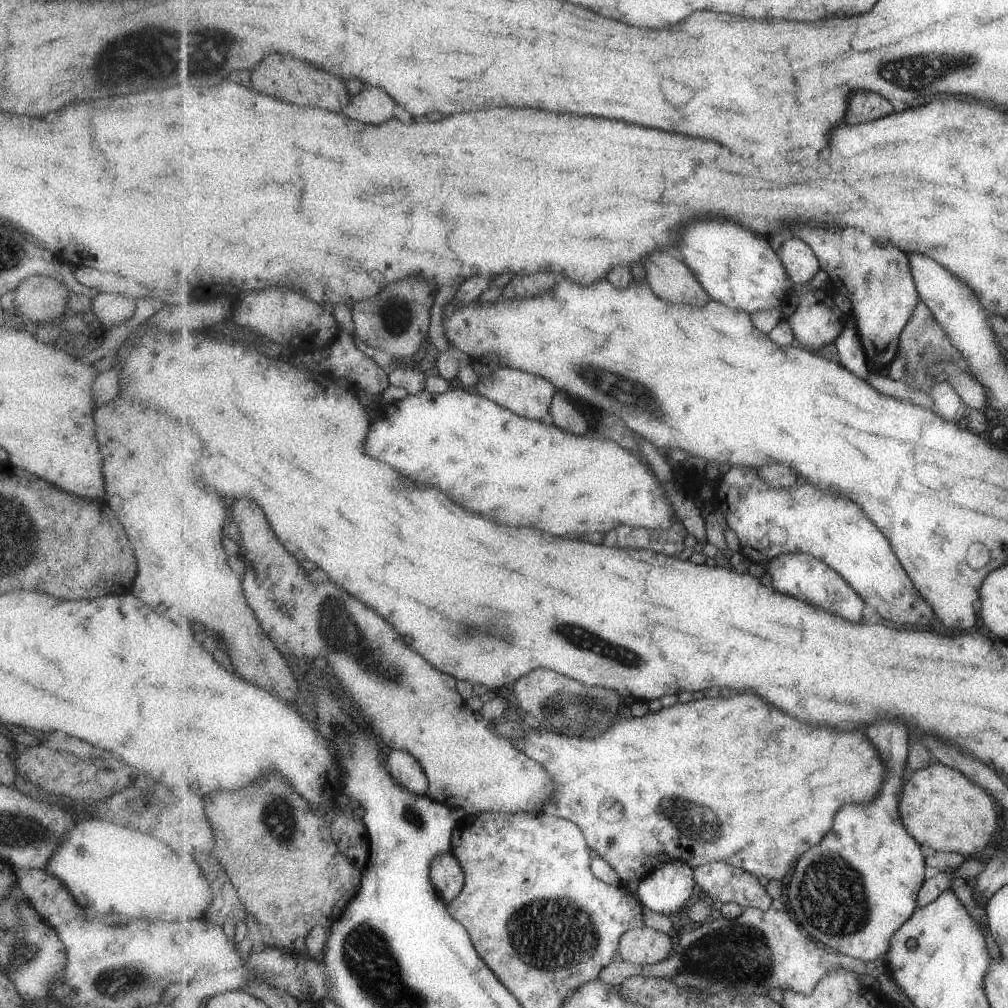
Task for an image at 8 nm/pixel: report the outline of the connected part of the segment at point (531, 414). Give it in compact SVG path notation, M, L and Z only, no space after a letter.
M505 366L499 367L489 377L481 378L476 388L480 395L499 402L515 414L538 421L549 420L551 405L558 391L550 380L542 376Z

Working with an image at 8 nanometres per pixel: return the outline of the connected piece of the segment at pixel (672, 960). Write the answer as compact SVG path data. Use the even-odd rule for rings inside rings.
M750 907L737 919L710 919L696 930L685 932L679 937L679 946L671 956L659 964L643 967L623 958L615 958L601 971L599 979L615 986L645 974L671 978L679 986L705 990L703 994L732 991L734 994L745 992L766 996L768 989L793 988L795 992L809 996L829 972L839 968L859 975L870 975L875 979L891 971L886 957L877 958L875 962L865 962L837 951L829 952L827 948L815 944L787 912L775 908L763 911Z

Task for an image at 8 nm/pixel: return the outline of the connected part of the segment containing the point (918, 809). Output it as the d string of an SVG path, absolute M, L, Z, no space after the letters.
M933 763L915 771L902 789L900 814L907 831L921 846L937 852L975 856L983 852L997 826L997 808L991 794L961 770Z

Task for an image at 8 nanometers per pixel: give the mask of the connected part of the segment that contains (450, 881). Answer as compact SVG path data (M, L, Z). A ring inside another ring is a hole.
M454 850L437 855L431 861L430 877L447 903L454 901L466 884L466 872Z

